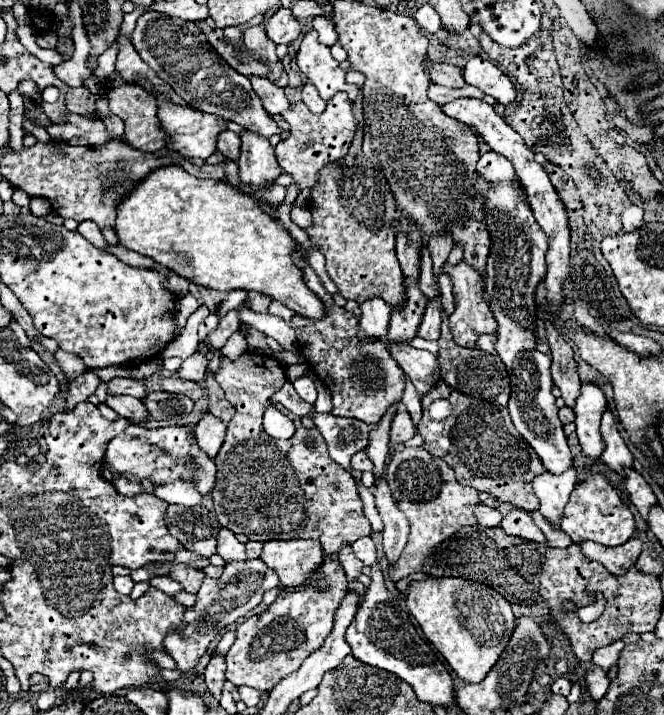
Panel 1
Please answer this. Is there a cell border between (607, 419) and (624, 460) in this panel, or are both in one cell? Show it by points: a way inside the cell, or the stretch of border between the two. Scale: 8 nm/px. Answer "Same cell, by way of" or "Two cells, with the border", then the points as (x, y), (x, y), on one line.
Same cell, by way of (616, 457)

